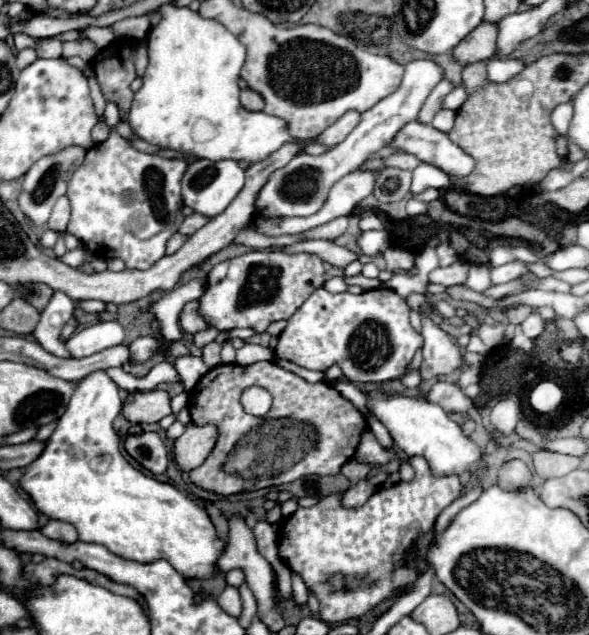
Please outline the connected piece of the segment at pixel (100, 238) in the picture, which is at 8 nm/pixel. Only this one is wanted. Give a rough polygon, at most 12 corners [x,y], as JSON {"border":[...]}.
{"border":[[111,131],[67,183],[67,231],[149,269],[181,213],[183,159]]}

